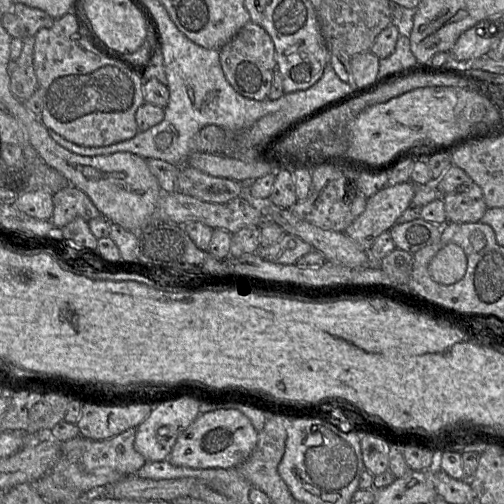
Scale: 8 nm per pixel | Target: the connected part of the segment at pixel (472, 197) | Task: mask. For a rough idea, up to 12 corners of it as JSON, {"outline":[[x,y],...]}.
{"outline":[[475,183],[443,197],[447,223],[476,223],[487,211]]}

